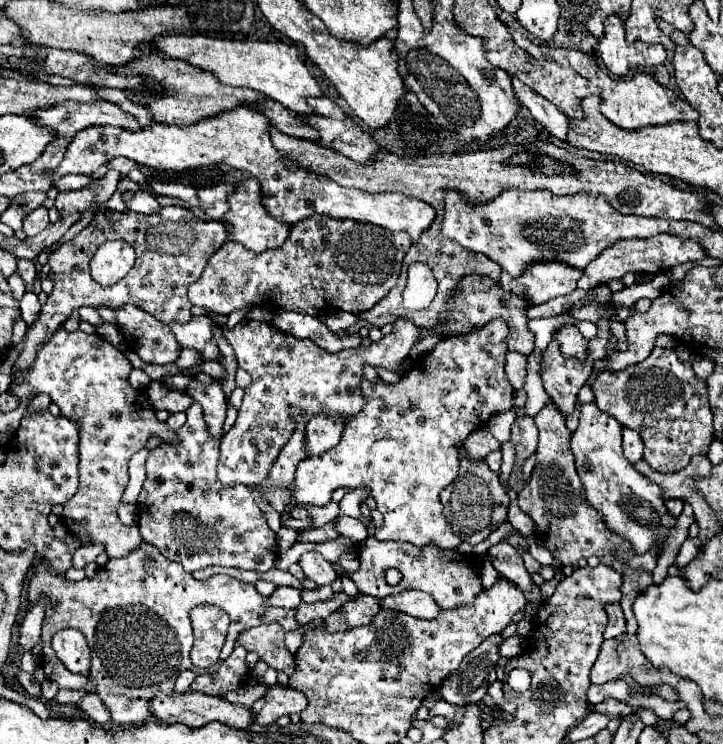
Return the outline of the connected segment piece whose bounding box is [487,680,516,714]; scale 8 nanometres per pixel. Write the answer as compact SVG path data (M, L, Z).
M496 680L488 688L488 694L491 697L491 700L495 705L501 707L505 712L514 714L516 711L516 706L513 706L512 703L506 701L503 695L503 682L498 682Z

